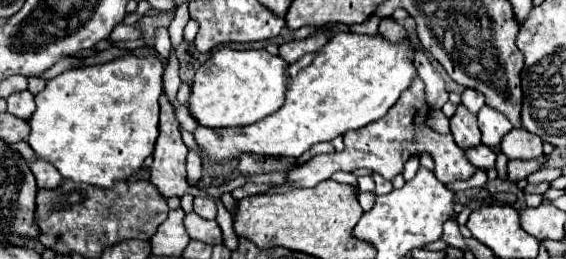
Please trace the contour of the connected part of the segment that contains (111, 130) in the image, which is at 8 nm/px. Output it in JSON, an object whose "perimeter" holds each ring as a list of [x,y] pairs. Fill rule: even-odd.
{"perimeter":[[[125,55],[103,65],[69,69],[49,79],[45,89],[35,95],[37,109],[29,119],[31,135],[27,143],[33,147],[37,157],[51,161],[67,179],[99,187],[111,187],[115,181],[125,181],[129,175],[137,173],[145,157],[153,153],[159,133],[159,95],[163,91],[161,75],[163,63],[157,55]]]}

